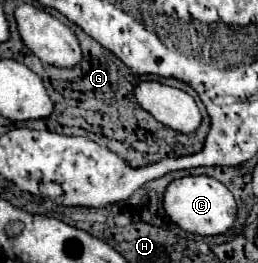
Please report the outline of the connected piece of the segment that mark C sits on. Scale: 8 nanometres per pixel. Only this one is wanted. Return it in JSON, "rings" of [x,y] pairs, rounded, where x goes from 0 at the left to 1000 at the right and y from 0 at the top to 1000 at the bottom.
{"rings":[[[717,669],[671,684],[640,722],[632,783],[647,821],[686,859],[702,859],[717,882],[771,890],[771,897],[872,890],[919,829],[919,776],[903,738],[880,722],[880,707],[864,707],[849,684],[818,669]]]}

